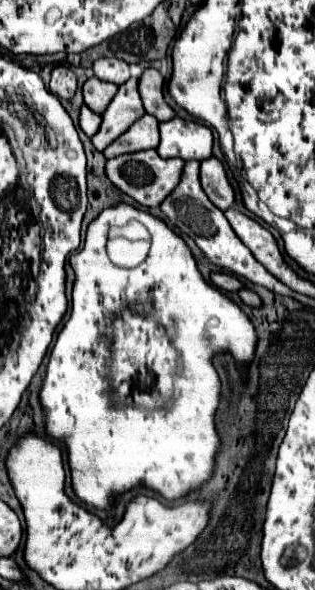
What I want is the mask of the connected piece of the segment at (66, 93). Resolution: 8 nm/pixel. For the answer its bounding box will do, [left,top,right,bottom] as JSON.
[50,67,76,99]

